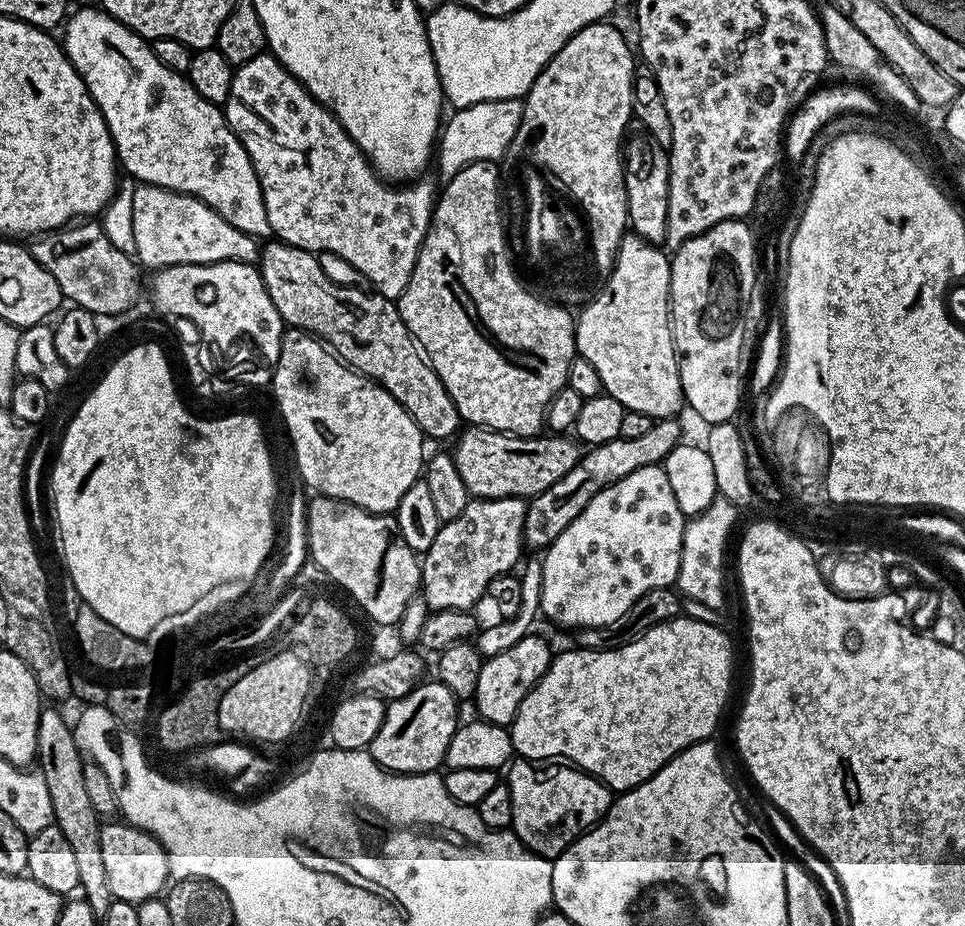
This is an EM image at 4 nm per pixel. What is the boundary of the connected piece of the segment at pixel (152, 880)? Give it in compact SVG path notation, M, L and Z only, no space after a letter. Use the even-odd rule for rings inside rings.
M116 822L101 823L100 837L102 858L106 865L106 882L113 897L137 906L144 900L157 899L170 880L166 850L152 833L142 828L134 828L127 822L112 823Z

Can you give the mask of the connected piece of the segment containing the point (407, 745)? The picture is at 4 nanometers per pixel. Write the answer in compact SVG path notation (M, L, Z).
M417 683L410 694L391 701L385 707L384 721L370 745L371 754L381 768L401 774L415 774L435 772L444 764L450 738L458 727L458 701L444 684L431 683Z

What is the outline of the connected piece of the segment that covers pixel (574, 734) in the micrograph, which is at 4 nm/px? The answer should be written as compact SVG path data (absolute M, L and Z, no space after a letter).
M681 614L621 648L595 652L575 647L553 655L546 674L522 698L522 706L518 706L518 714L512 719L512 751L533 762L567 762L598 777L613 793L629 792L682 750L713 735L731 684L732 644L727 634L708 620Z

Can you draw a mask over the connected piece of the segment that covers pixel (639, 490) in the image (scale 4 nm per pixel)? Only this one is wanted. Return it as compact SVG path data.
M658 464L642 466L642 470L634 470L634 474L626 474L626 478L594 494L586 510L582 510L543 553L540 603L543 619L561 624L564 630L610 626L610 622L618 622L642 594L673 587L680 572L685 523L686 517L678 510L674 490L670 490L670 478L666 478L663 467Z

